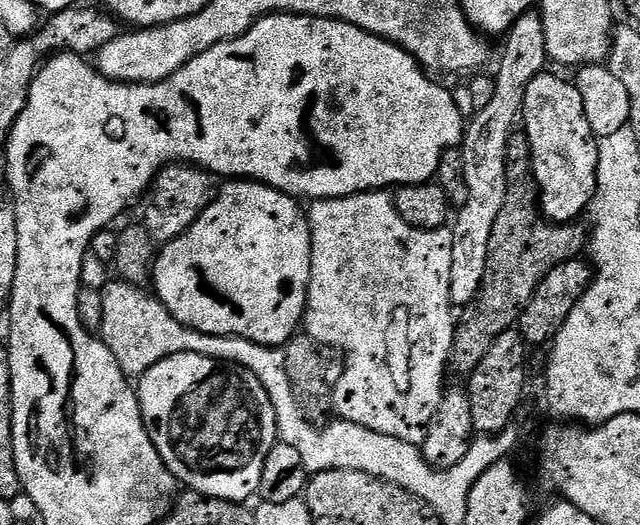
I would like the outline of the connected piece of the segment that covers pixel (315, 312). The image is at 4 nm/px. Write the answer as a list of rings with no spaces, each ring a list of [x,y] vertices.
[[[370,192],[368,194],[352,194],[346,198],[322,198],[312,203],[313,207],[308,207],[307,217],[309,219],[309,227],[311,228],[311,276],[309,277],[309,299],[305,302],[305,316],[303,319],[304,333],[308,334],[322,347],[328,348],[330,346],[333,350],[338,350],[339,353],[345,354],[345,375],[338,377],[332,383],[333,392],[333,409],[336,417],[342,422],[350,422],[351,424],[361,425],[363,428],[370,429],[371,432],[382,433],[383,436],[395,437],[397,440],[403,440],[409,445],[420,447],[426,438],[429,425],[432,417],[435,416],[438,408],[440,408],[443,391],[446,389],[445,385],[445,366],[450,365],[451,355],[453,353],[453,336],[455,333],[455,322],[453,326],[453,312],[455,306],[451,296],[451,266],[452,266],[452,248],[453,248],[453,232],[452,229],[442,228],[440,230],[420,230],[411,224],[407,224],[407,220],[403,220],[403,216],[397,211],[397,206],[393,202],[393,195],[389,192]]]

